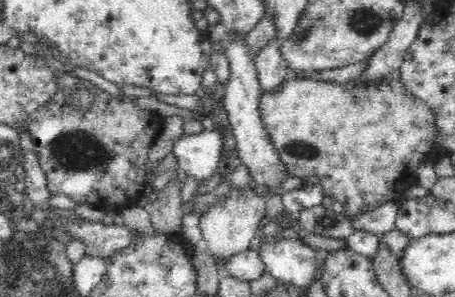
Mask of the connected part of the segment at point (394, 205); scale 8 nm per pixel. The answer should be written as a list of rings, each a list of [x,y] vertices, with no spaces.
[[[385,202],[365,214],[359,214],[355,218],[351,218],[351,226],[358,230],[367,230],[373,234],[381,236],[387,234],[391,230],[395,230],[395,220],[397,220],[397,210],[399,210],[399,202]]]

